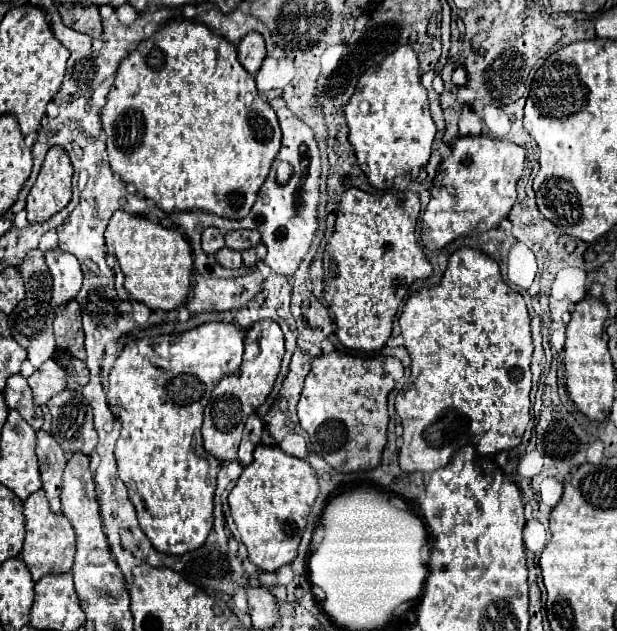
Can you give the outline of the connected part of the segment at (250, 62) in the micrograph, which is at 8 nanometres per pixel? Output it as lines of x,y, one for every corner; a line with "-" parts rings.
250,32
246,34
240,44
238,44
238,58
240,64
250,72
256,74
262,60
266,58
266,48
264,48
264,38
260,32

